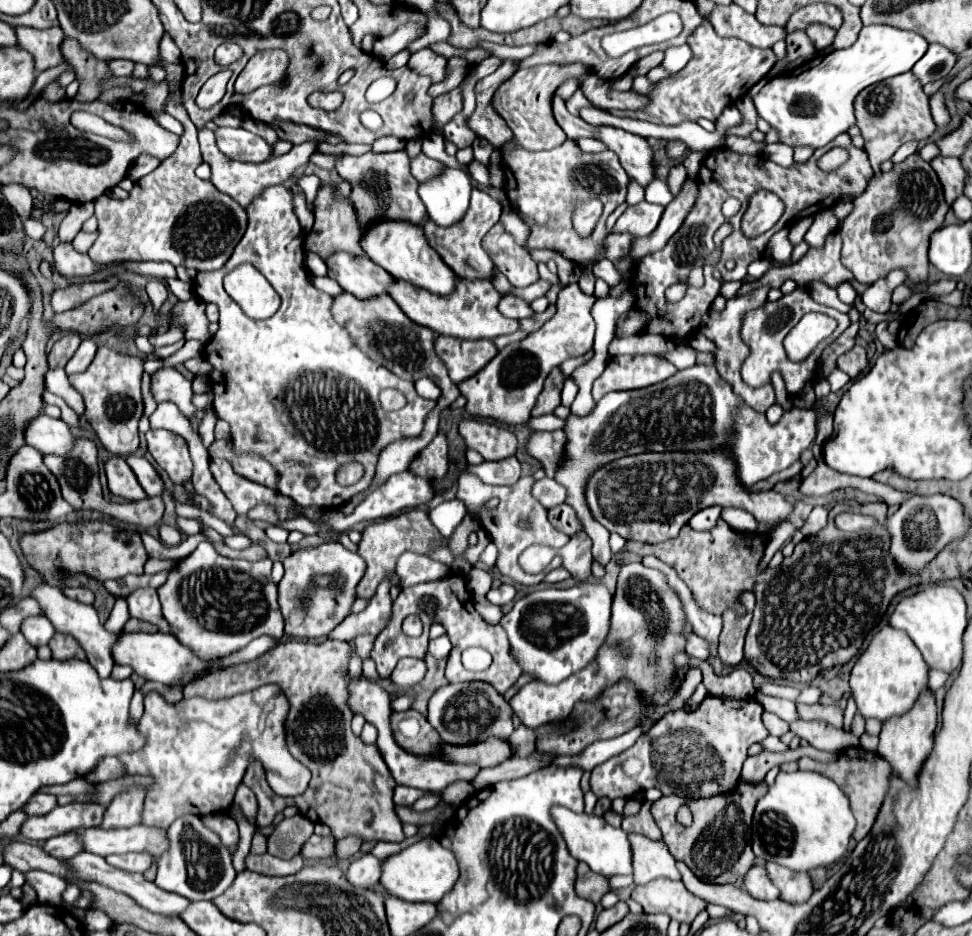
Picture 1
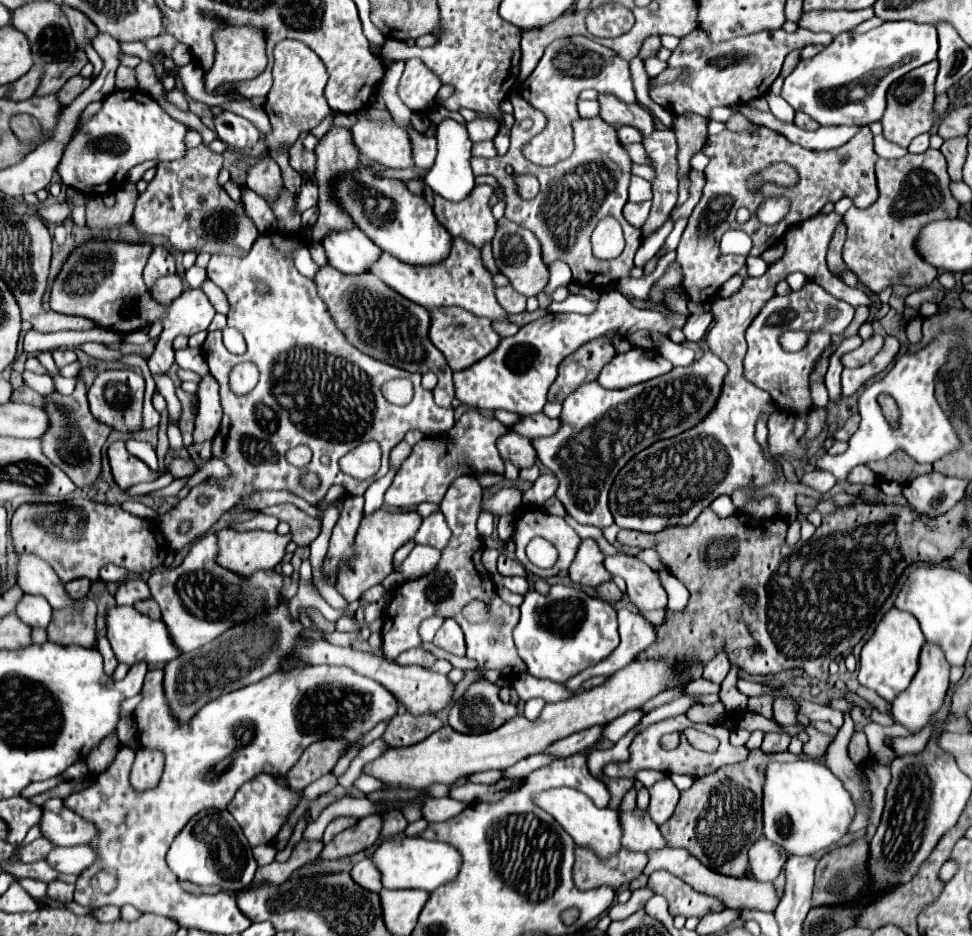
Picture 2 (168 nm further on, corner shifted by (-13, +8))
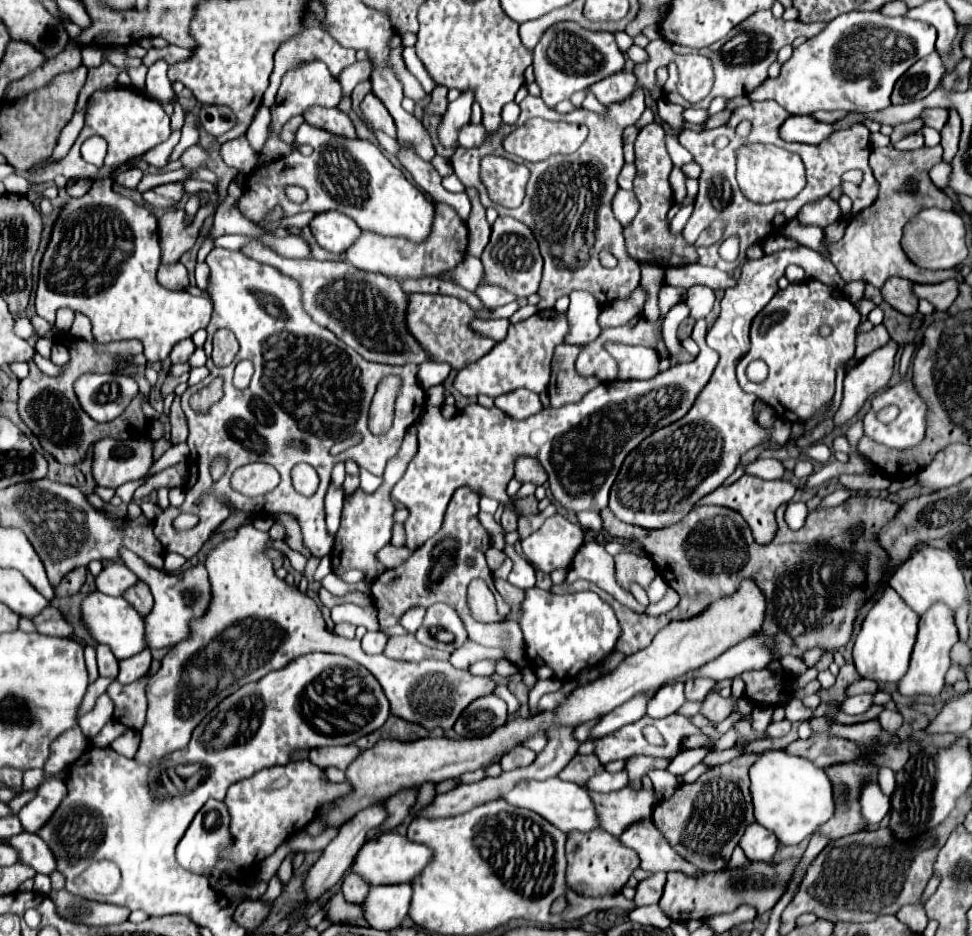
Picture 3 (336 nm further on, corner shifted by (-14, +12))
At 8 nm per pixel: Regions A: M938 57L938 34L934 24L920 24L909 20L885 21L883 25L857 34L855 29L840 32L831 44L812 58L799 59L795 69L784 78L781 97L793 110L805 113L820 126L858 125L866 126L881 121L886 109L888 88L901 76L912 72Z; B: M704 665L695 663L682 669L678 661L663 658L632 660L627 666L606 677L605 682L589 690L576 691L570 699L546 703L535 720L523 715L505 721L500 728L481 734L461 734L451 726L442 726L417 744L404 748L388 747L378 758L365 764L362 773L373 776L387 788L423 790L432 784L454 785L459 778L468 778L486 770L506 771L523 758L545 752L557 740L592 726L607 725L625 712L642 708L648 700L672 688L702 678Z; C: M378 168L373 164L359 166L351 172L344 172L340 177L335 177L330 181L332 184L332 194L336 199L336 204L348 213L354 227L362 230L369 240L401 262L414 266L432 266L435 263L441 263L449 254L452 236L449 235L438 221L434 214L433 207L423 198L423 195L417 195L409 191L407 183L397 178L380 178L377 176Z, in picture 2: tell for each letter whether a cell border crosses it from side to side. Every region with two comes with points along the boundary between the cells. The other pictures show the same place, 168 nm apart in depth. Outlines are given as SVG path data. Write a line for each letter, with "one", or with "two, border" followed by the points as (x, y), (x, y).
A: one
B: one
C: one

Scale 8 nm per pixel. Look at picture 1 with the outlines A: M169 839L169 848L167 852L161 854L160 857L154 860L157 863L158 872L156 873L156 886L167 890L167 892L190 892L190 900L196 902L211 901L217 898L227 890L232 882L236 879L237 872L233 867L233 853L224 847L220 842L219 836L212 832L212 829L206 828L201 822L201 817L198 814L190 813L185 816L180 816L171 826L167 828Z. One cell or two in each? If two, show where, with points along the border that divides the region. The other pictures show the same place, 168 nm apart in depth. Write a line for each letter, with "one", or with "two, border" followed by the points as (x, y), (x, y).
A: one

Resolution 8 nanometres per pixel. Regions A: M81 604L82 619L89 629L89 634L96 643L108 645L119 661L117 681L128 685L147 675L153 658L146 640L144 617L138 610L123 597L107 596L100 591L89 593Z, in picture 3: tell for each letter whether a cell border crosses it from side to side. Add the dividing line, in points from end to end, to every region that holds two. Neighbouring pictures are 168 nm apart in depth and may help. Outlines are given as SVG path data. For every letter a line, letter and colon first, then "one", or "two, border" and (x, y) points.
A: two, border (148, 649), (139, 651), (119, 661)

